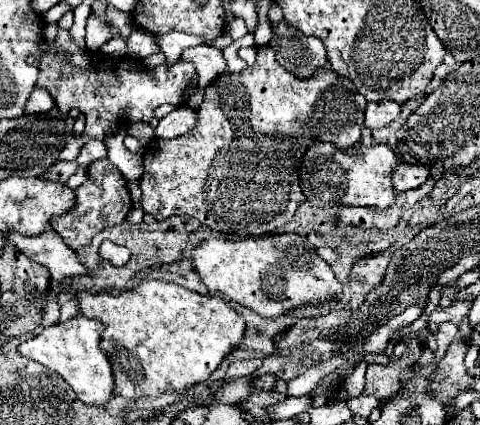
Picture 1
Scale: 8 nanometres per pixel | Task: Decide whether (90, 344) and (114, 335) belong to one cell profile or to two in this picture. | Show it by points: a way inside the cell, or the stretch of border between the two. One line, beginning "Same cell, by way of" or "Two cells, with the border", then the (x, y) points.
Two cells, with the border (80, 314), (90, 319), (97, 319), (105, 325), (101, 348), (108, 354), (112, 366), (115, 381), (114, 393)

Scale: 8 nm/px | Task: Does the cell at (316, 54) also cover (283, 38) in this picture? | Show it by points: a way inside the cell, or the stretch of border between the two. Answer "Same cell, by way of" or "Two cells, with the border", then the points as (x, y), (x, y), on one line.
Same cell, by way of (299, 51)

